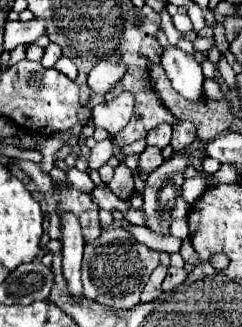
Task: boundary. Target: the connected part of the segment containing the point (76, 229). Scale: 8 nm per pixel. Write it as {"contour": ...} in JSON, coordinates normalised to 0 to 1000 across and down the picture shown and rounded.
{"contour":[[[277,648],[260,667],[260,844],[277,862],[277,887],[302,911],[343,911],[335,869],[335,795],[343,795],[343,722],[335,691],[310,654]]]}

